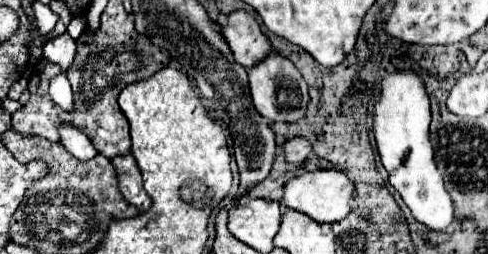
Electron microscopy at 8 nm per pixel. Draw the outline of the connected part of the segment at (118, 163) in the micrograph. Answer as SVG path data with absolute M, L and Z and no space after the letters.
M120 155L116 159L112 159L116 173L118 173L118 181L120 181L120 191L124 195L124 199L128 203L132 203L134 207L138 207L140 211L146 211L152 207L152 199L146 195L144 187L142 187L142 175L140 169L134 161L134 157L128 155Z

